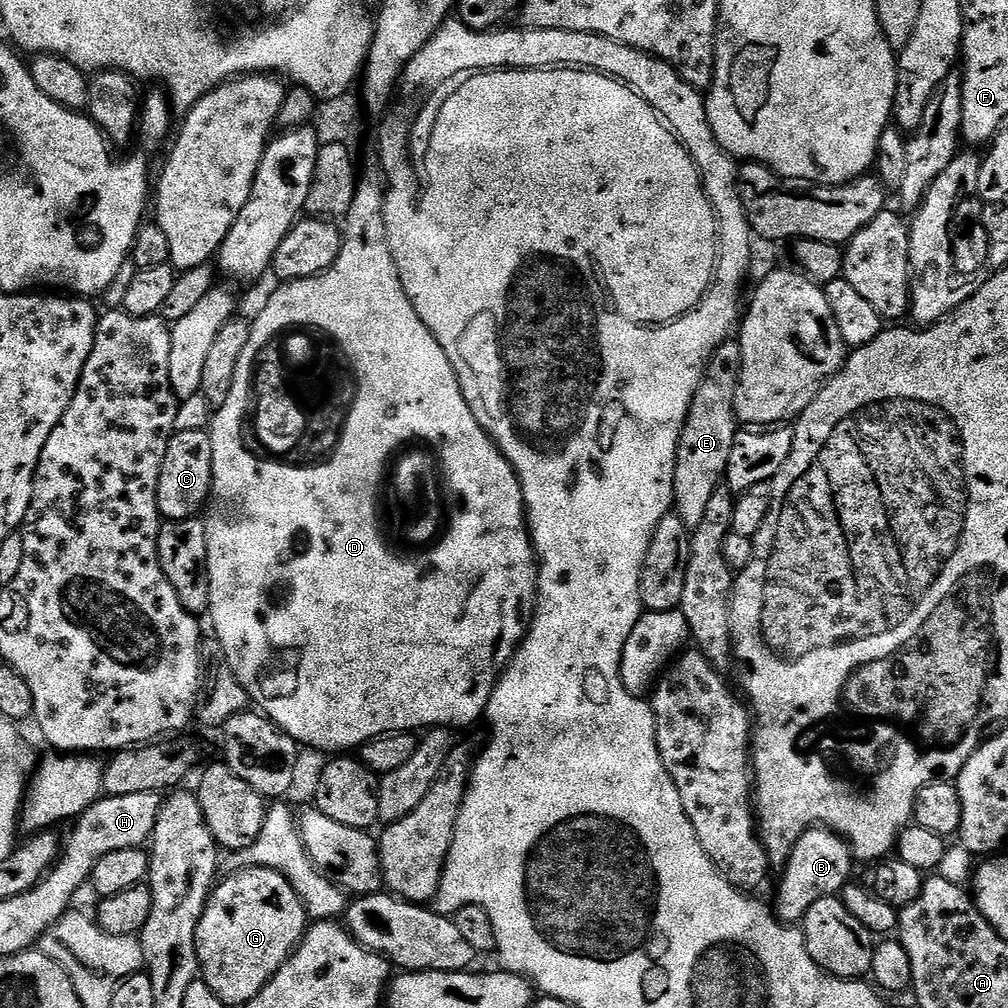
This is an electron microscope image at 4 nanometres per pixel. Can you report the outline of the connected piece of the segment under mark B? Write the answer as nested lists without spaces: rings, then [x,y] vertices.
[[[823,826],[808,829],[802,834],[802,838],[798,838],[783,865],[784,873],[780,876],[780,889],[776,892],[776,904],[774,903],[777,920],[781,924],[795,925],[803,921],[814,902],[843,893],[850,884],[848,875],[852,872],[852,864],[854,865],[852,849],[844,837]]]

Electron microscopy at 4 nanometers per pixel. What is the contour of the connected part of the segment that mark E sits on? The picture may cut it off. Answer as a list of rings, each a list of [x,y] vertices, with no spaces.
[[[725,342],[712,353],[712,361],[702,373],[703,379],[696,388],[688,407],[688,417],[680,431],[680,445],[676,451],[674,470],[674,512],[690,530],[702,522],[702,514],[710,502],[710,494],[721,487],[722,477],[728,471],[730,446],[738,431],[734,410],[736,387],[742,370],[742,350],[739,343]]]

